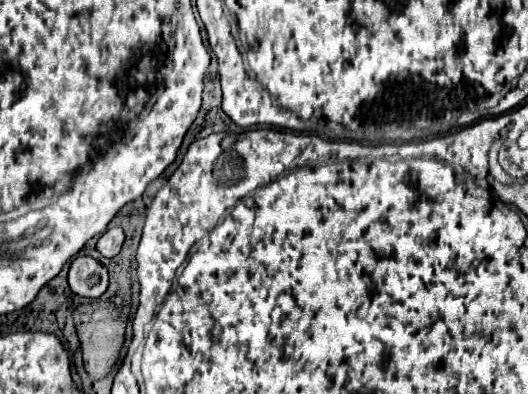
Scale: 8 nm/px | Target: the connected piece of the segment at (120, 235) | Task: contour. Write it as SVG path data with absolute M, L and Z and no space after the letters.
M112 227L98 239L98 251L104 257L114 257L120 253L122 243L124 243L124 231L120 227Z

